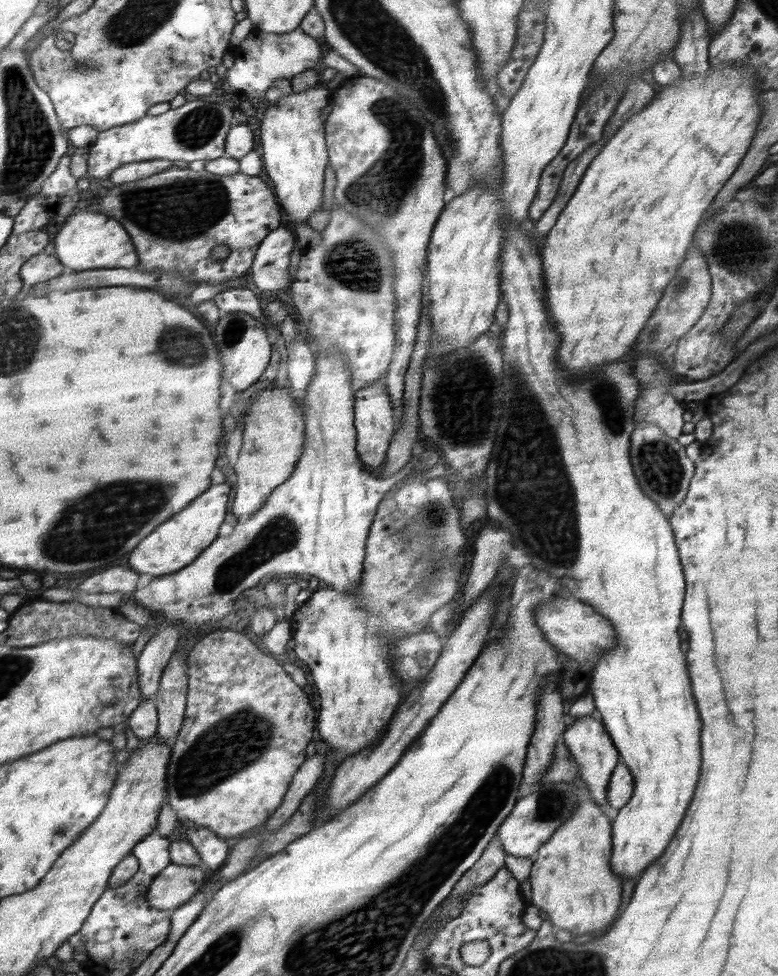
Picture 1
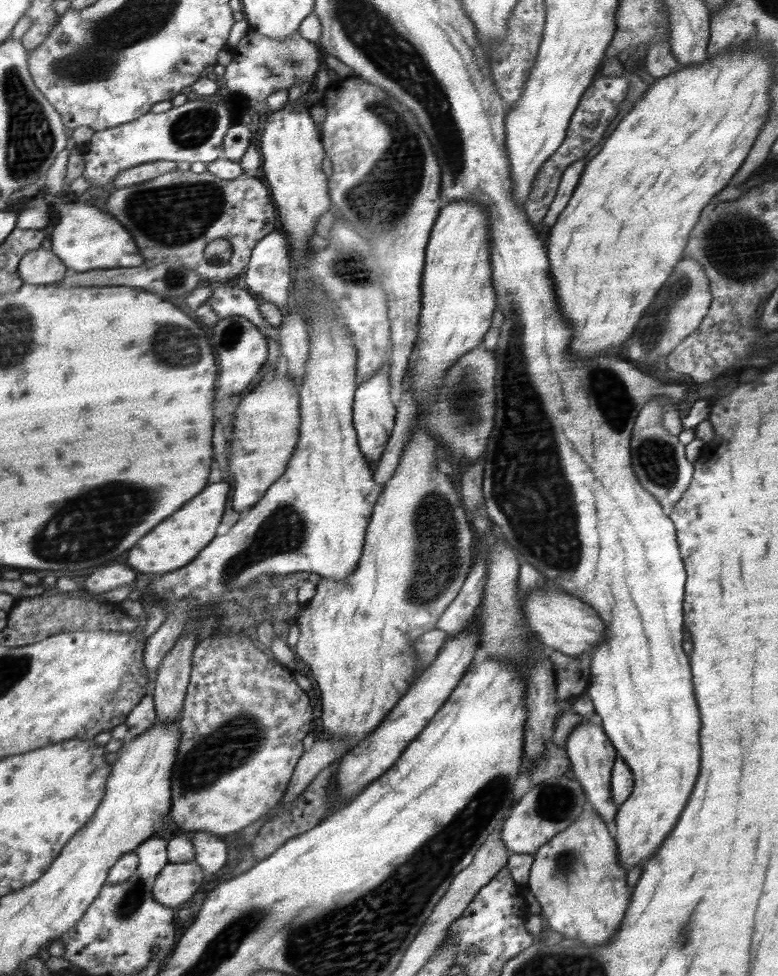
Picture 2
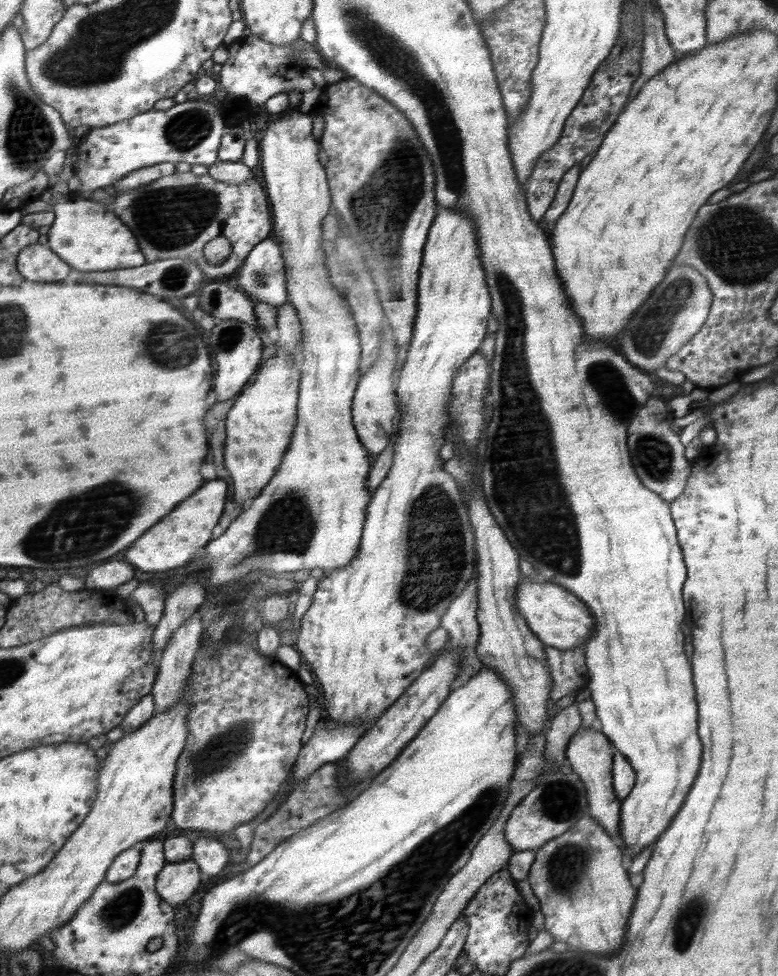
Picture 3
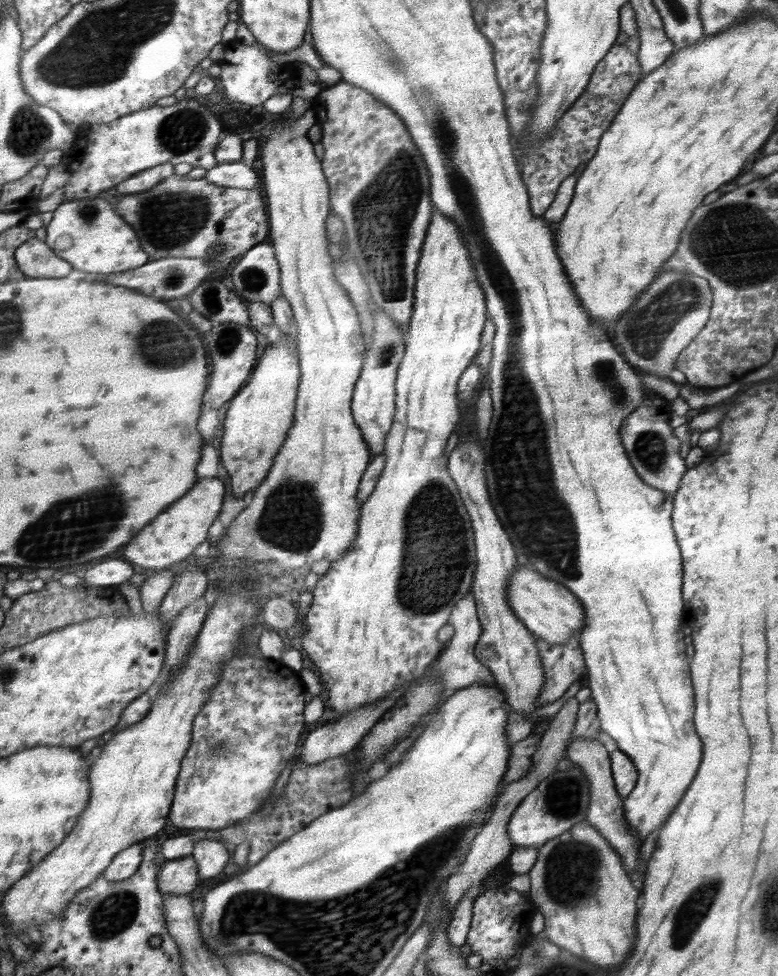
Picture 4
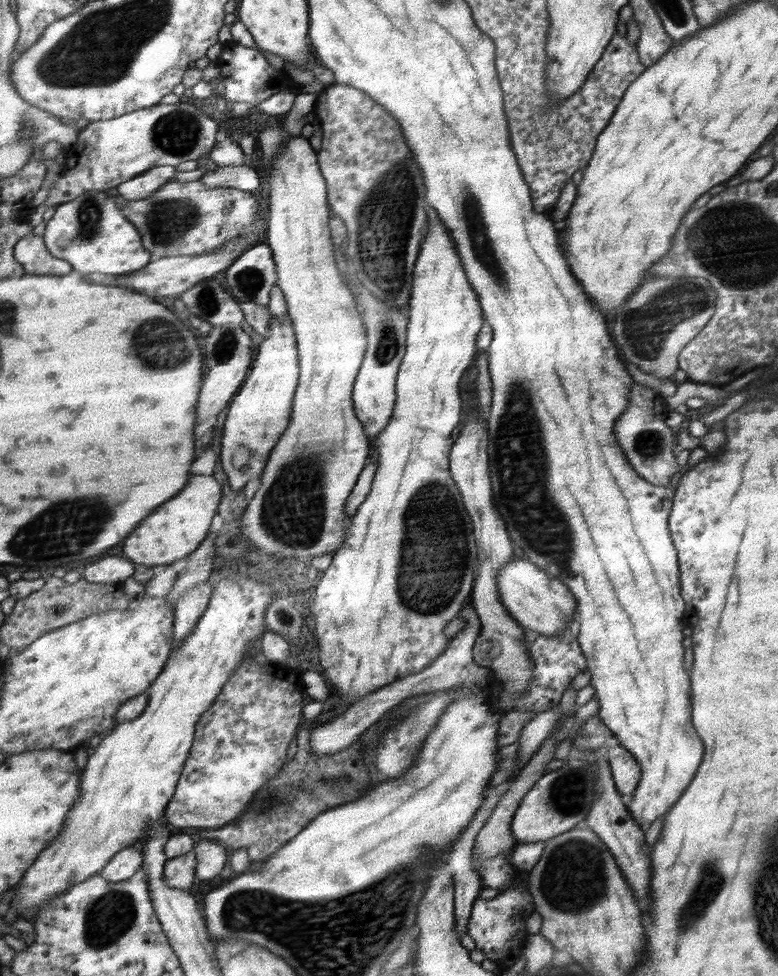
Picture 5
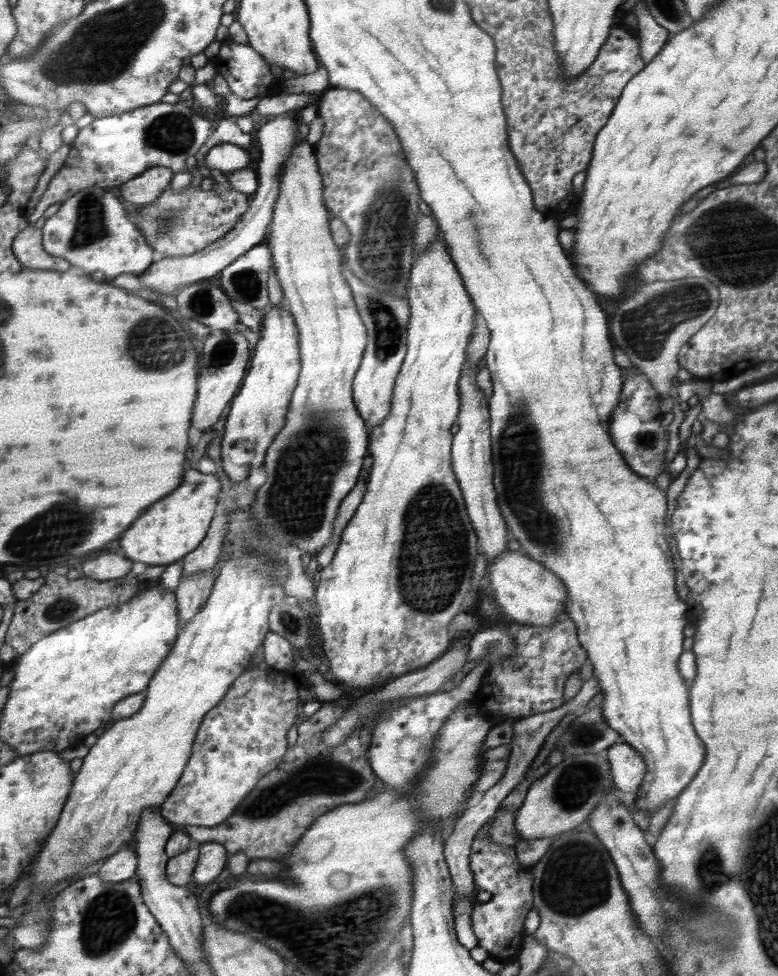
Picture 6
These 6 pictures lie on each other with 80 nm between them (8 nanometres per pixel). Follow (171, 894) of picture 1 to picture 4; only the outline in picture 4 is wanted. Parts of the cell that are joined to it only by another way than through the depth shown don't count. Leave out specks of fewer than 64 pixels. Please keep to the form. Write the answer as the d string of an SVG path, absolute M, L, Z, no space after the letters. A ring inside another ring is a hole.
M187 857L167 861L159 869L158 885L162 894L186 894L194 890L198 882L199 868L195 858Z

